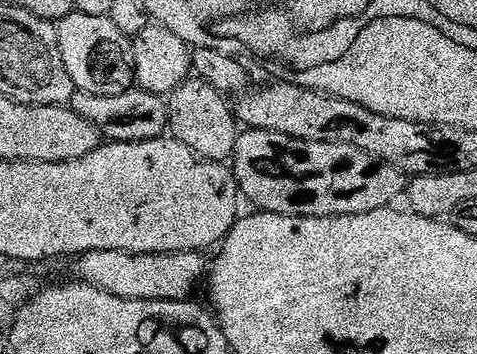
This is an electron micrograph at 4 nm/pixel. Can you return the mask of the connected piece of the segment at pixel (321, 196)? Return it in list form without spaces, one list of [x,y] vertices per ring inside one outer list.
[[[246,129],[241,132],[236,141],[236,149],[232,160],[232,170],[238,182],[239,192],[246,195],[255,203],[259,212],[267,211],[273,215],[301,215],[307,219],[332,219],[336,215],[359,215],[360,213],[372,213],[379,211],[382,207],[390,207],[397,199],[401,200],[405,196],[408,186],[407,176],[403,175],[400,169],[396,169],[387,163],[379,163],[365,155],[360,149],[352,145],[336,145],[335,143],[321,143],[320,141],[304,141],[303,139],[293,139],[287,135],[281,135],[275,131],[260,131],[257,129]]]

